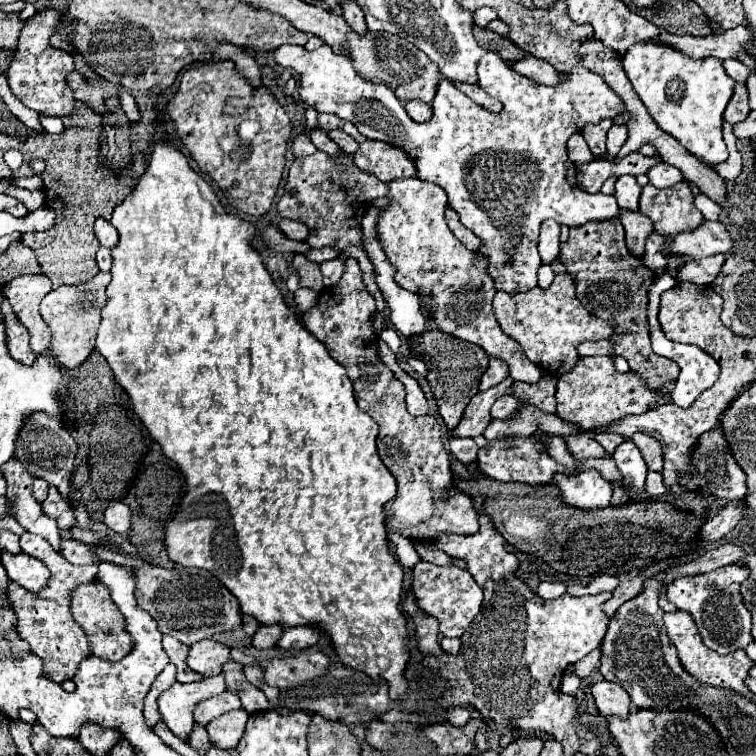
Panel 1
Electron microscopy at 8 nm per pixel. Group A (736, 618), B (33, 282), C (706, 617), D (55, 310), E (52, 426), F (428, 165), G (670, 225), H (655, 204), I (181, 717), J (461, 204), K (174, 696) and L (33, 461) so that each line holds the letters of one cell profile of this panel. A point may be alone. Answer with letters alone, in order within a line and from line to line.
A C
B
D
E L
F J
G H
I K

